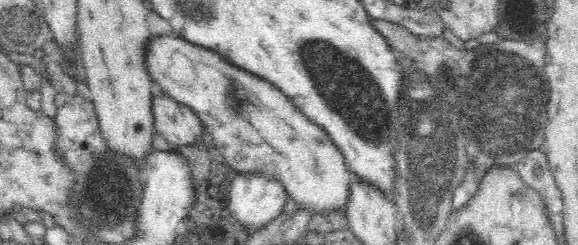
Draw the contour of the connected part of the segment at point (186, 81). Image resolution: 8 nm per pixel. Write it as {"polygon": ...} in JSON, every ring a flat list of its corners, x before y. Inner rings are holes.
{"polygon":[[174,34,153,36,149,39,147,68,158,92,170,95,180,104,189,106,205,123,217,152,225,159,224,168,231,175,263,174,276,180,283,185,288,197,294,199,297,209,306,209,313,216,317,213,345,210,354,176,347,170,341,150,337,149,329,134,303,115,295,102,280,88,225,61,212,49,195,45]]}

